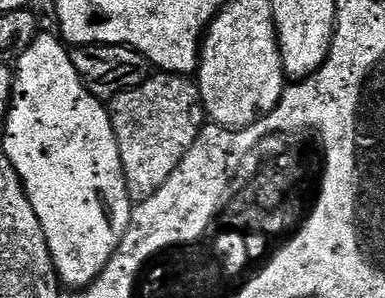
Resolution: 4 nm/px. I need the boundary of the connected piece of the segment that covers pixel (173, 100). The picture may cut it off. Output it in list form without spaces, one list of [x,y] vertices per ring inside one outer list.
[[[163,71],[151,74],[140,86],[124,90],[108,102],[131,201],[144,201],[156,194],[188,154],[200,129],[199,122],[194,121],[194,108],[202,108],[197,83],[189,75]]]

